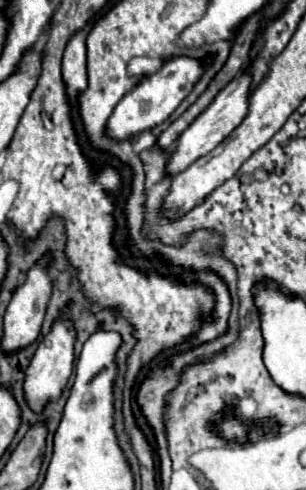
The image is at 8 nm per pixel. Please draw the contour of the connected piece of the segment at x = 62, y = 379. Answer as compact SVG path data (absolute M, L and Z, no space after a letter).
M56 321L52 325L52 331L40 341L40 345L26 369L26 379L24 379L24 399L34 413L42 413L42 409L50 401L56 401L62 395L62 391L72 375L74 339L76 339L76 329L72 327L72 323L70 321Z

